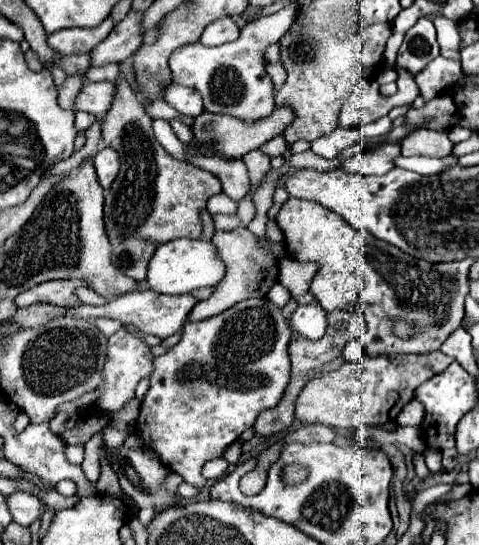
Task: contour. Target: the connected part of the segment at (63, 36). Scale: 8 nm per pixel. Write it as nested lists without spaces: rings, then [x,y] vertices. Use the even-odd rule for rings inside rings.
[[[107,17],[101,25],[97,25],[93,29],[63,29],[59,33],[51,33],[47,37],[47,43],[59,55],[89,53],[95,45],[99,45],[103,41],[103,37],[107,37],[111,33],[113,25],[115,23],[111,21],[111,17]]]

